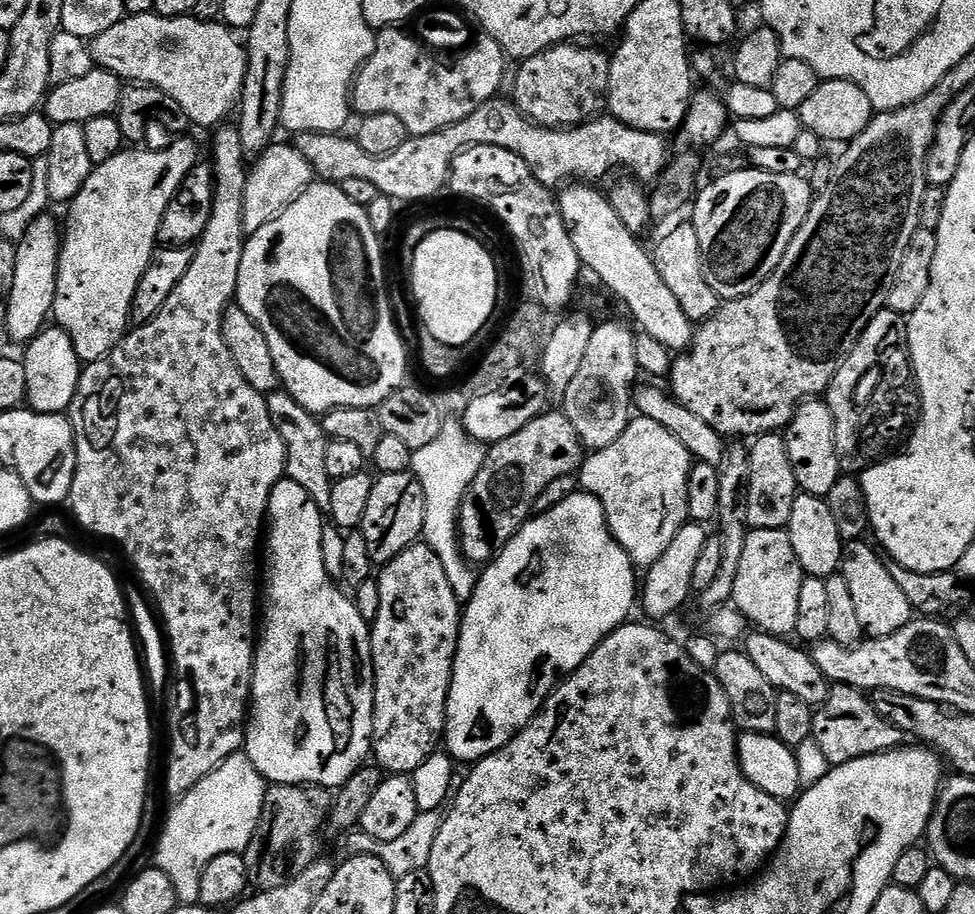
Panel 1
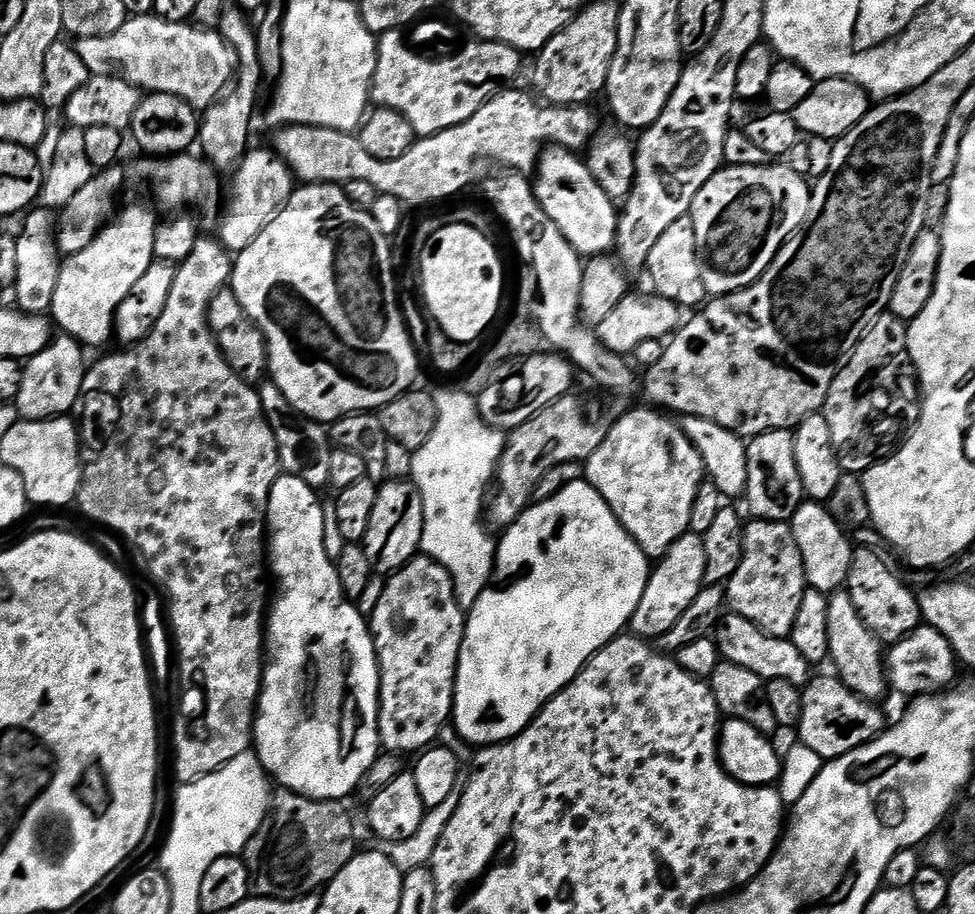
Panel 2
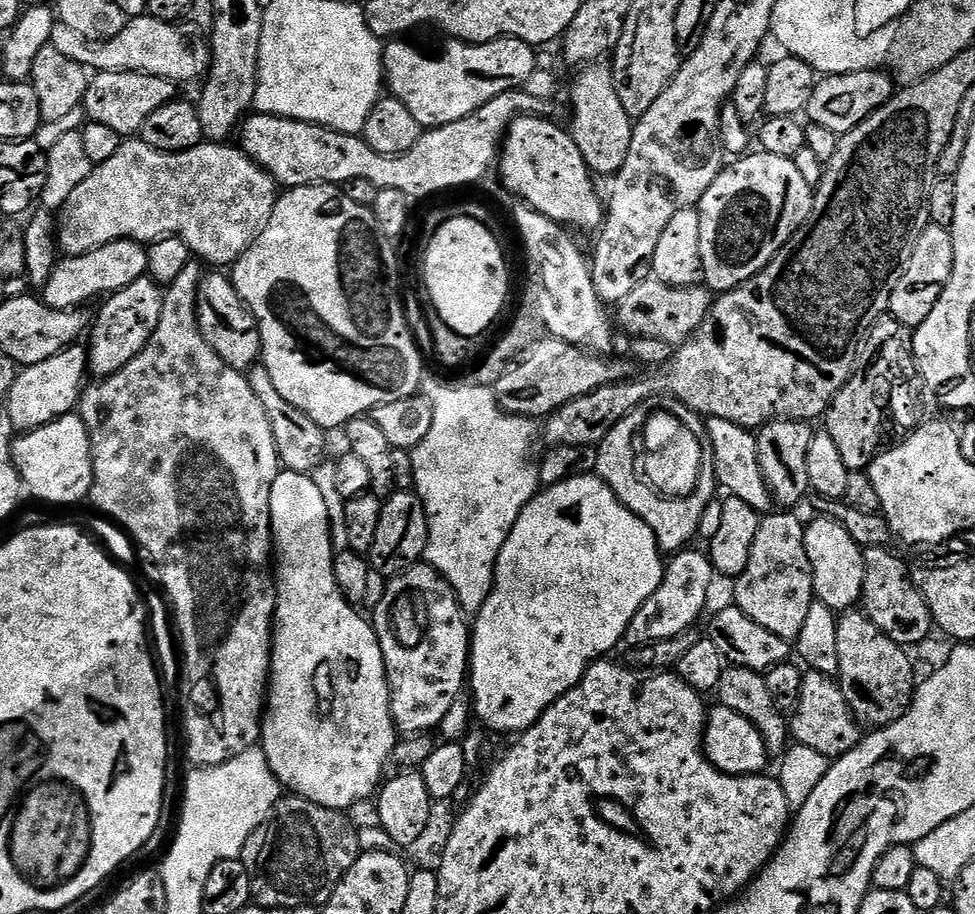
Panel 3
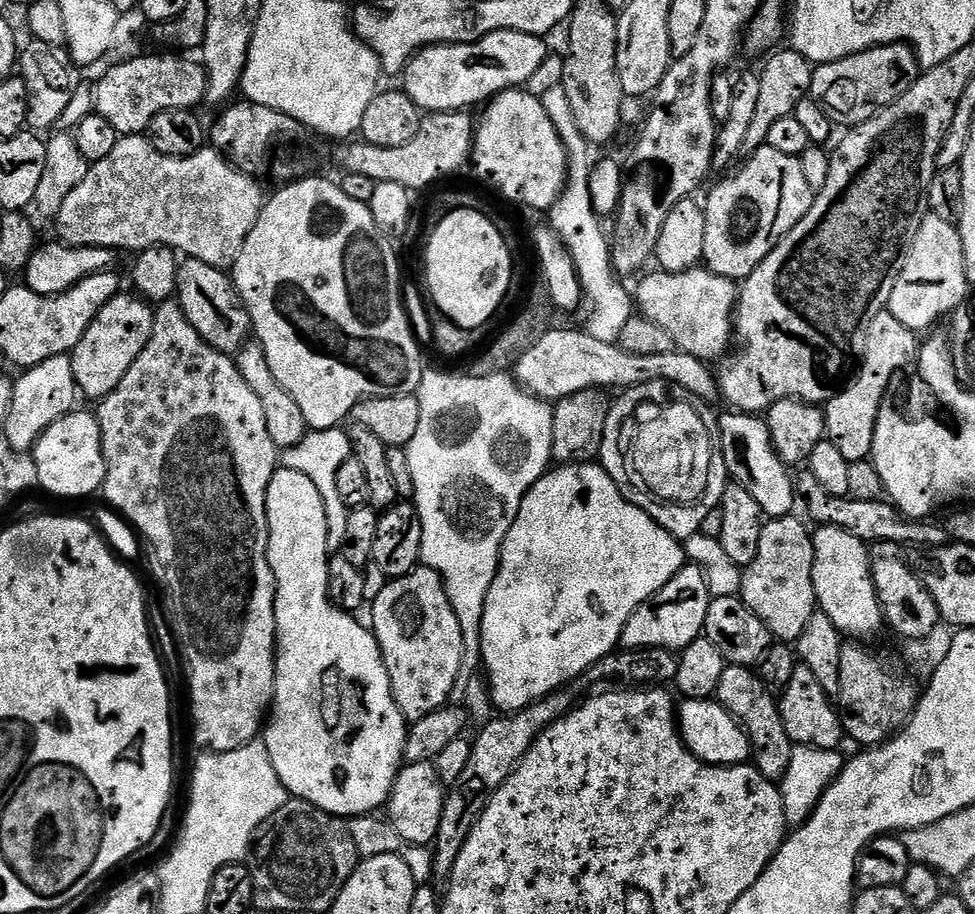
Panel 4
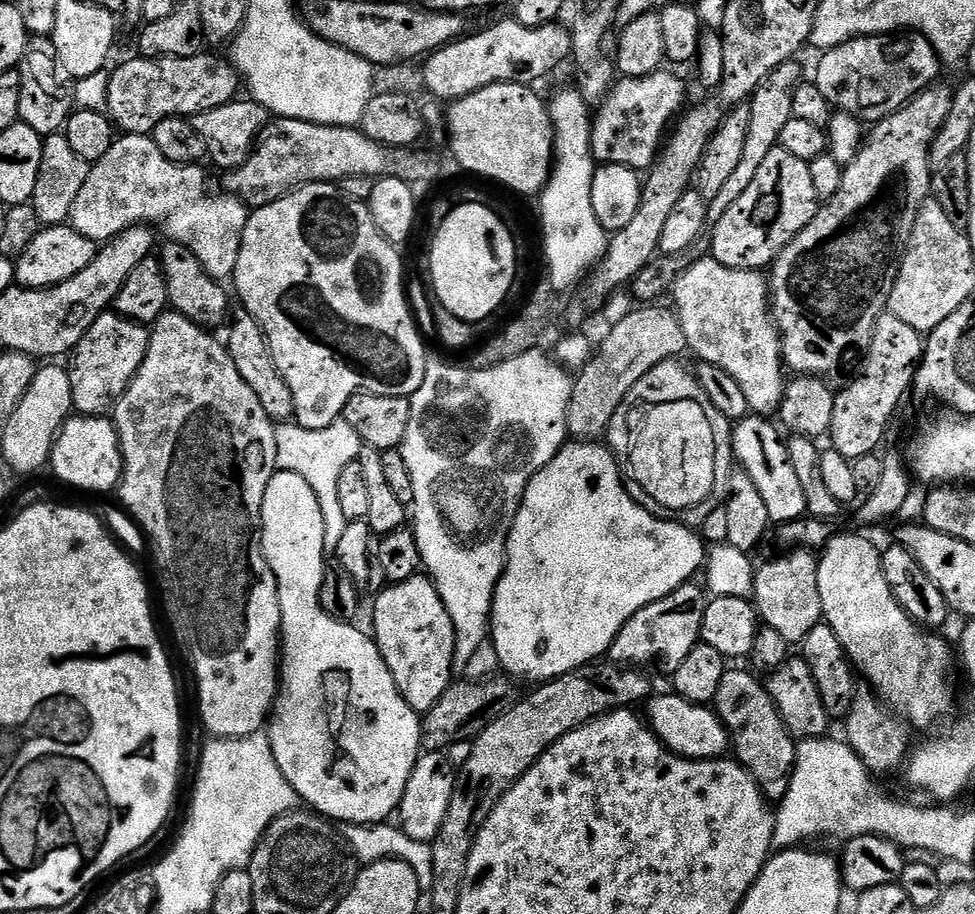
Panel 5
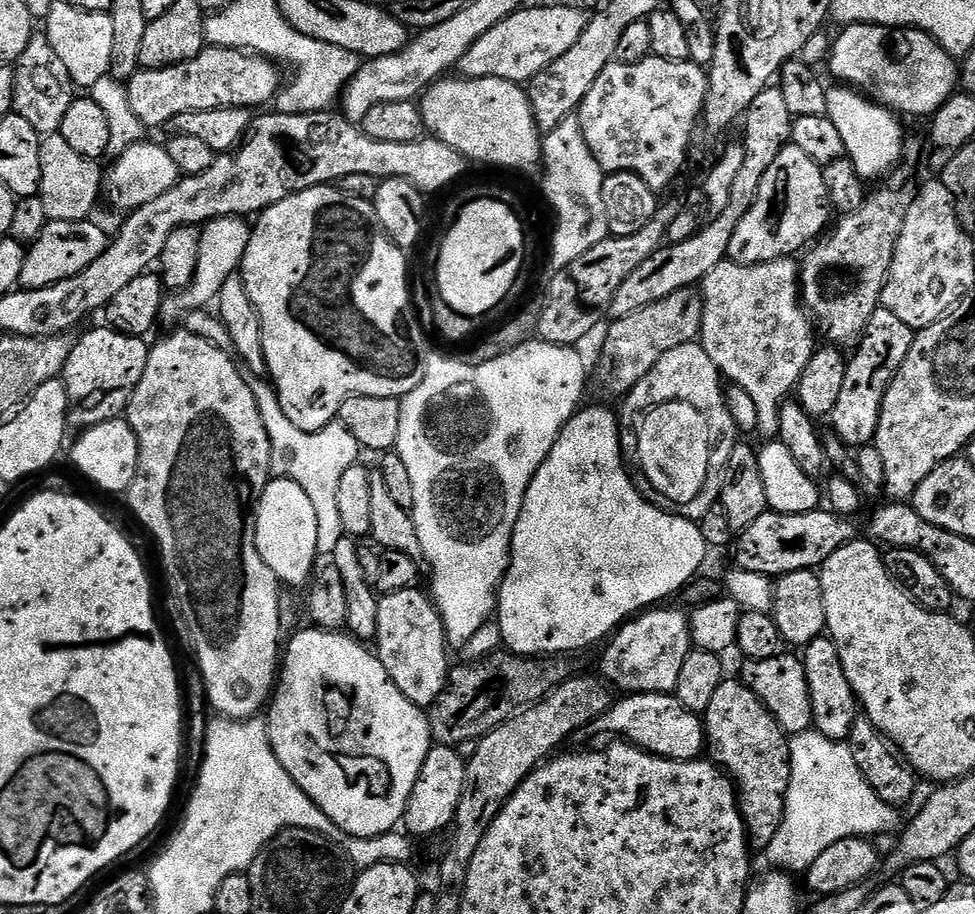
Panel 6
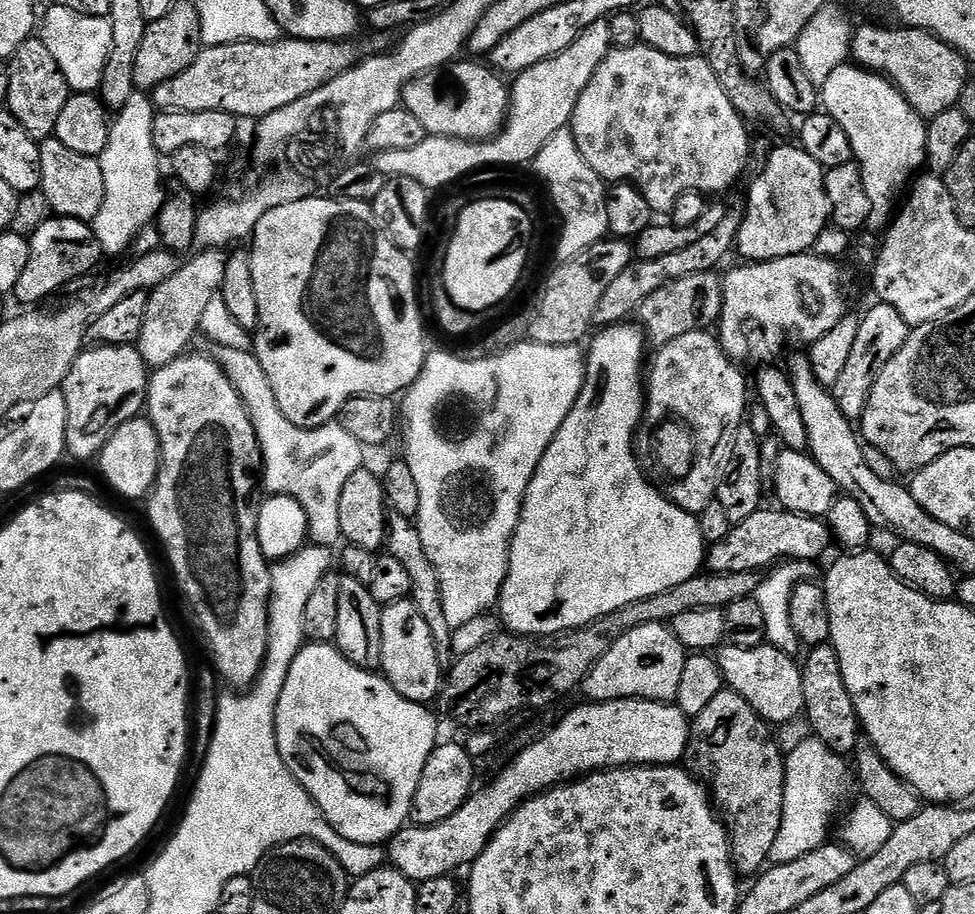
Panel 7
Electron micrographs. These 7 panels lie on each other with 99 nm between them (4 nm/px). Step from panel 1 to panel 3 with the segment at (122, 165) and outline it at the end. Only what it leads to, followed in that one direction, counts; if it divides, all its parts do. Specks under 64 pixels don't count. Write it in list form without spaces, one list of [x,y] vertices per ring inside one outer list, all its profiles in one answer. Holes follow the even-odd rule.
[[[115,240],[106,246],[87,252],[84,256],[64,256],[44,283],[42,299],[45,304],[58,310],[67,308],[79,309],[88,306],[91,300],[99,301],[107,298],[113,292],[130,286],[140,276],[148,271],[148,250],[145,245],[137,244],[135,240]]]

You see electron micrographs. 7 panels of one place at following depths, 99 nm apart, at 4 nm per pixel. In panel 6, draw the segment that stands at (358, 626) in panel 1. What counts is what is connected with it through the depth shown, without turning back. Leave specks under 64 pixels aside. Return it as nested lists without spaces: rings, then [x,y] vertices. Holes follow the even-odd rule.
[[[269,479],[264,493],[260,495],[260,503],[256,505],[256,545],[258,554],[262,554],[262,562],[274,570],[281,585],[303,589],[311,581],[320,546],[318,518],[310,497],[302,486],[298,486],[298,482]],[[308,626],[305,632],[298,633],[289,644],[287,641],[282,652],[282,667],[278,672],[276,687],[266,708],[266,723],[268,725],[268,741],[278,762],[282,762],[286,774],[290,774],[290,778],[294,778],[296,785],[323,810],[326,818],[330,818],[330,822],[334,822],[346,834],[357,836],[363,840],[391,832],[403,821],[406,802],[409,801],[410,793],[418,780],[418,774],[421,773],[426,754],[434,746],[429,715],[416,704],[410,702],[398,690],[398,686],[394,686],[390,674],[386,674],[375,651],[343,631],[326,632],[323,628],[315,626]]]

